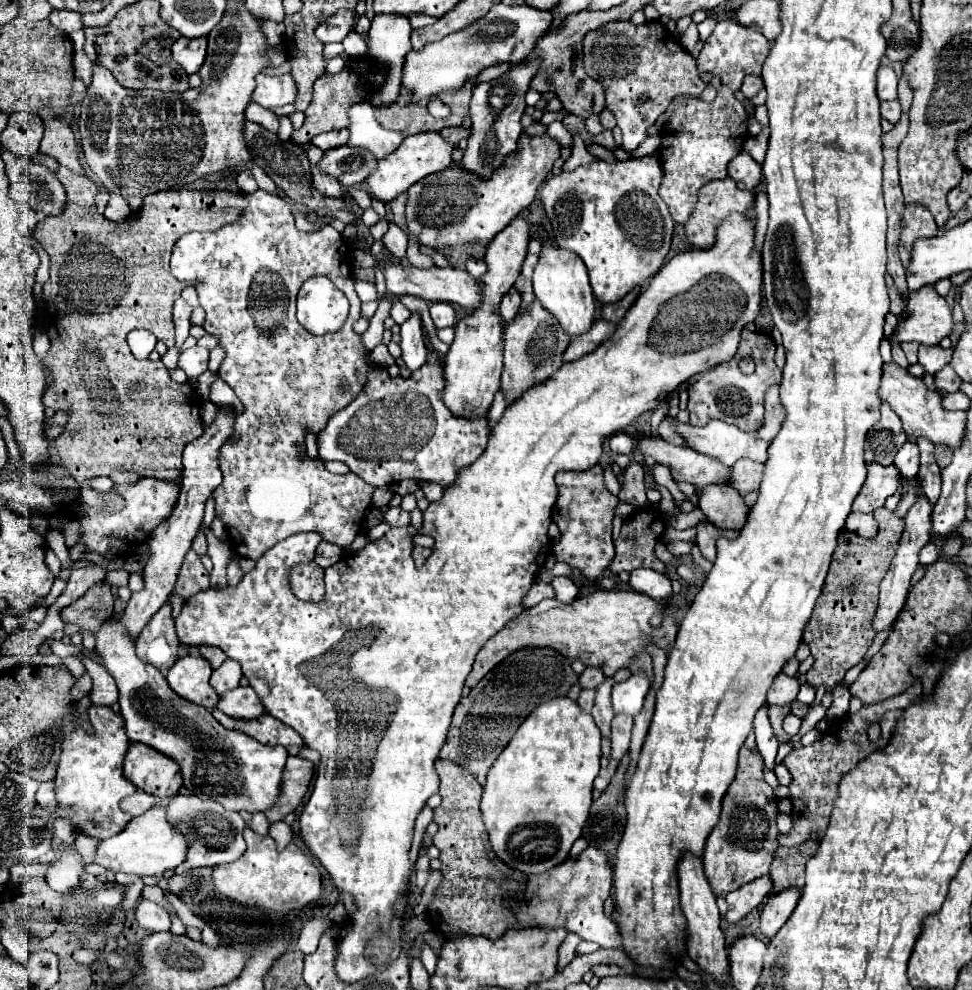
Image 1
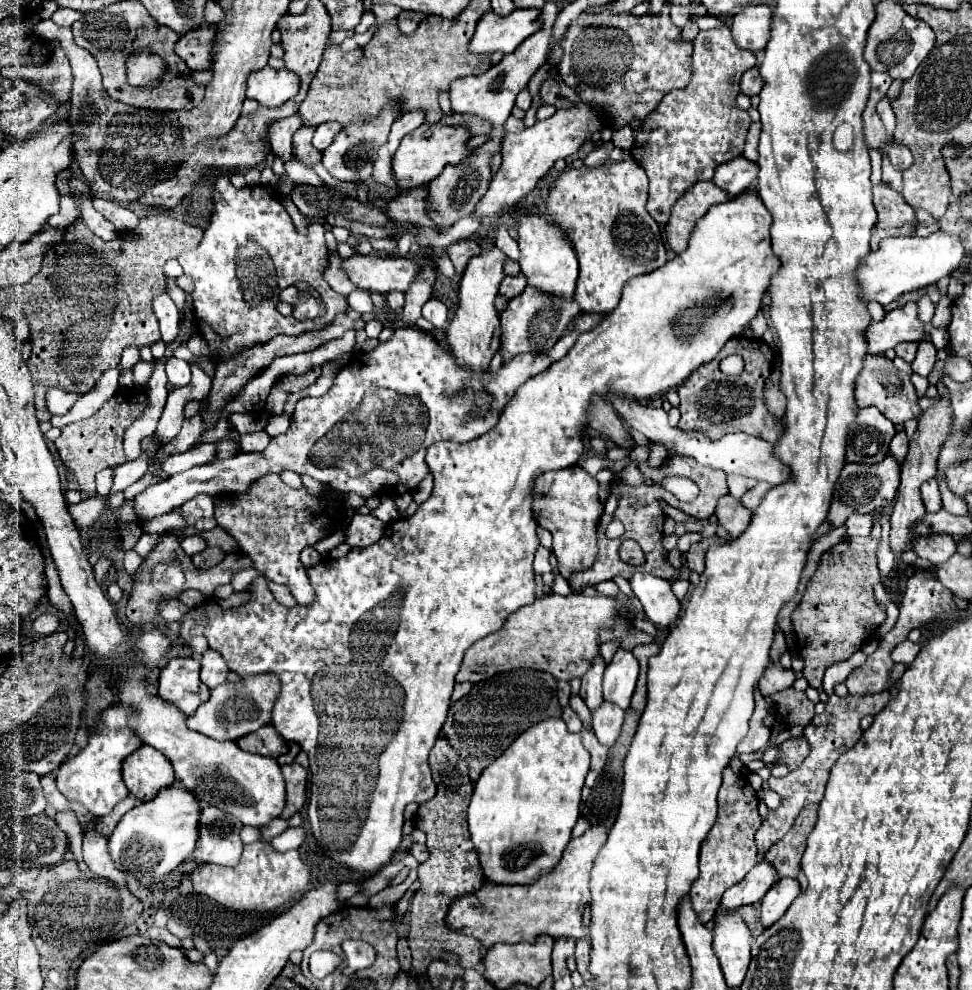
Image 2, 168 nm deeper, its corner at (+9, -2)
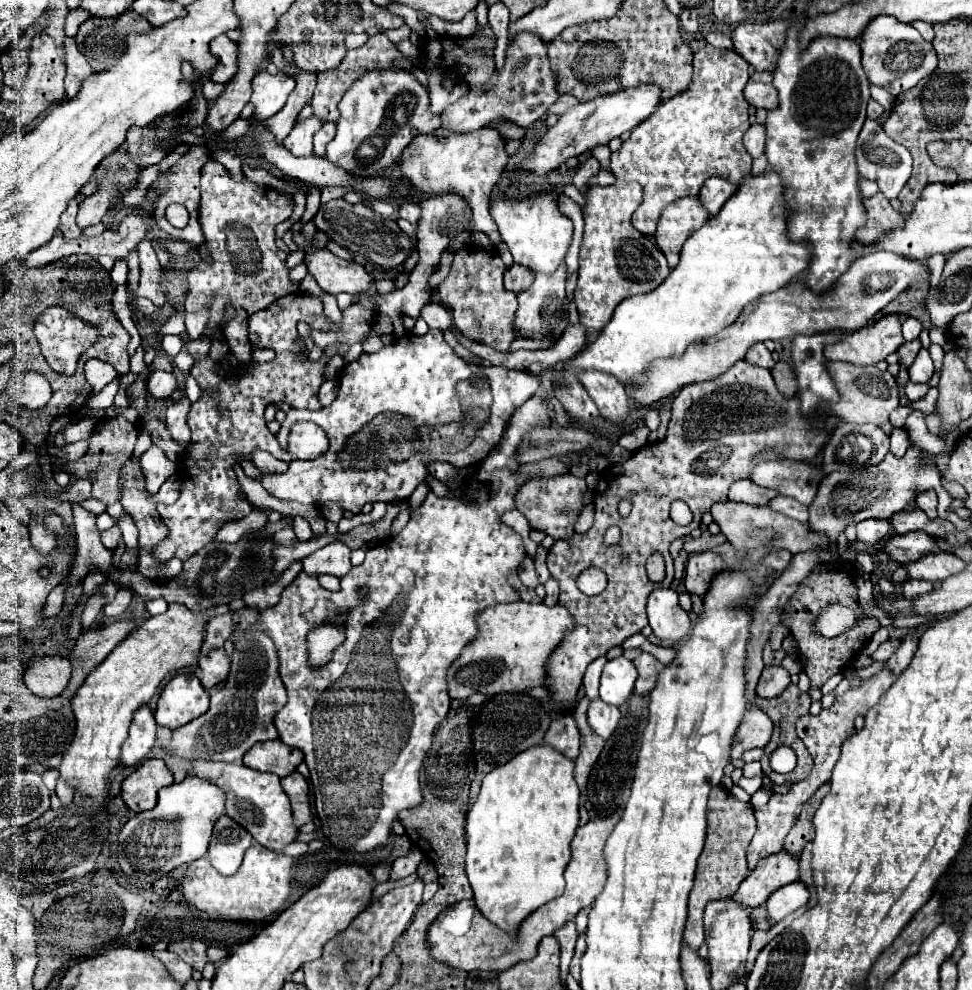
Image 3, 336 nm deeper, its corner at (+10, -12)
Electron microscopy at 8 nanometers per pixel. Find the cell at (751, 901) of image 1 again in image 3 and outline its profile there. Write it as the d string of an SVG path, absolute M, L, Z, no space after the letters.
M787 851L765 857L749 873L749 877L739 885L733 901L741 907L759 907L763 905L773 891L779 887L797 881L797 857L791 857Z

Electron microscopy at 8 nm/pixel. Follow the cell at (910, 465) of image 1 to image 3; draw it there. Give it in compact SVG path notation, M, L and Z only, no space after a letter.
M893 429L891 433L891 453L895 457L903 457L905 451L909 449L911 441L909 441L909 435L905 429Z

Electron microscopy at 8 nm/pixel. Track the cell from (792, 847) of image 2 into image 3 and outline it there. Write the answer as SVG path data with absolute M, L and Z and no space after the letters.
M825 783L823 787L819 787L815 791L815 795L803 805L801 809L801 815L797 819L797 823L793 825L793 829L789 831L789 837L785 839L785 851L793 853L793 857L799 857L803 847L807 845L807 841L813 839L815 835L815 829L813 829L813 815L815 811L819 809L823 797L829 793L829 783Z

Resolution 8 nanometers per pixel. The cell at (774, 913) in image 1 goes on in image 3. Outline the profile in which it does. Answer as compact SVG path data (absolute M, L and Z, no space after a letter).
M793 881L781 889L777 889L769 899L767 899L767 913L769 919L775 923L797 911L809 901L809 891L801 881Z

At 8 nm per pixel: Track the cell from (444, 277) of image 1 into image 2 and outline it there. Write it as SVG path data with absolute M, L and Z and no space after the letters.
M352 255L342 259L342 269L348 279L366 291L406 291L414 281L420 267L404 257L374 257L374 255Z

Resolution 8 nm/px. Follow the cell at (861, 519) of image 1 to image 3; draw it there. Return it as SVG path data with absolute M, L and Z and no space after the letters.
M867 519L857 523L857 541L861 543L877 543L889 533L889 521L885 519Z

